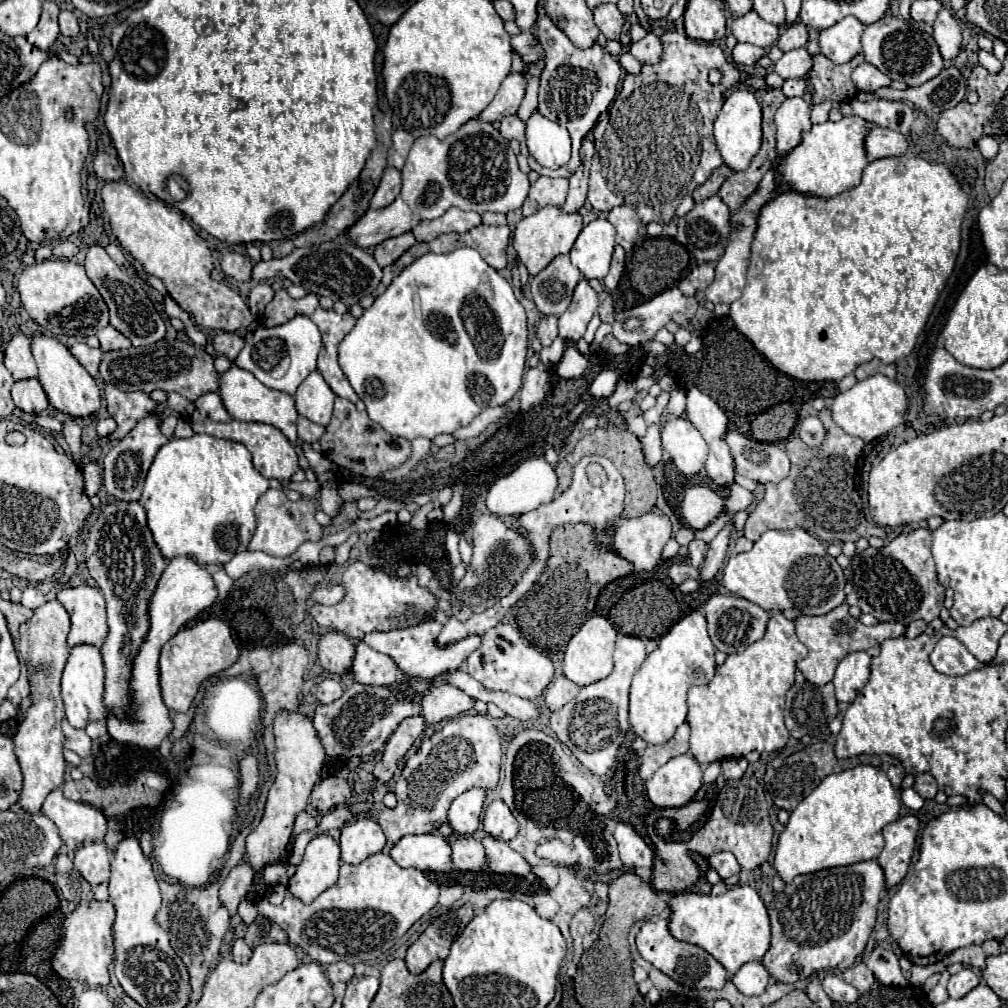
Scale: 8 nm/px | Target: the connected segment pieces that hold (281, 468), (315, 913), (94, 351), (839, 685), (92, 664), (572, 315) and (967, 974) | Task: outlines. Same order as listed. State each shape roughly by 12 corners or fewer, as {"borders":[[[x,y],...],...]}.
{"borders":[[[190,416],[194,432],[242,442],[266,478],[300,470],[296,448],[270,424]],[[386,852],[266,914],[324,966],[378,958],[440,886]],[[74,344],[70,352],[78,362],[98,378],[102,350]],[[866,652],[848,654],[832,684],[838,702],[852,702],[870,674]],[[74,646],[62,674],[74,728],[104,716],[100,650]],[[582,278],[568,310],[560,336],[578,342],[598,308],[598,294]],[[962,968],[948,982],[950,998],[962,998],[980,984],[978,974]]]}

